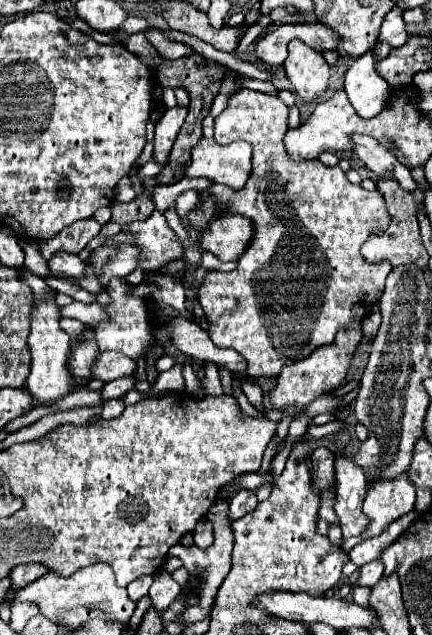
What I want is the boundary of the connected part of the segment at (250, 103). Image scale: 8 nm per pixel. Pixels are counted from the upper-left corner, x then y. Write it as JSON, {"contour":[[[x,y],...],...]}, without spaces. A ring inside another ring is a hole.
{"contour":[[[241,88],[231,96],[229,106],[215,118],[215,140],[219,144],[231,144],[245,140],[253,146],[253,170],[243,190],[231,190],[221,184],[213,184],[199,192],[199,200],[211,198],[219,208],[241,214],[253,222],[253,240],[237,260],[237,268],[231,272],[211,270],[205,274],[199,286],[199,302],[207,318],[207,332],[215,346],[237,350],[249,364],[253,378],[277,376],[285,364],[293,364],[309,356],[315,348],[331,344],[341,328],[353,322],[361,322],[371,314],[373,304],[385,290],[385,278],[391,272],[391,264],[367,262],[359,248],[371,236],[385,232],[391,224],[391,216],[385,208],[385,198],[379,190],[365,190],[359,184],[351,184],[339,166],[325,166],[315,160],[293,160],[285,150],[285,132],[289,108],[277,98],[263,92]],[[279,268],[289,270],[287,280],[281,280]],[[309,270],[321,272],[311,276]]]}

